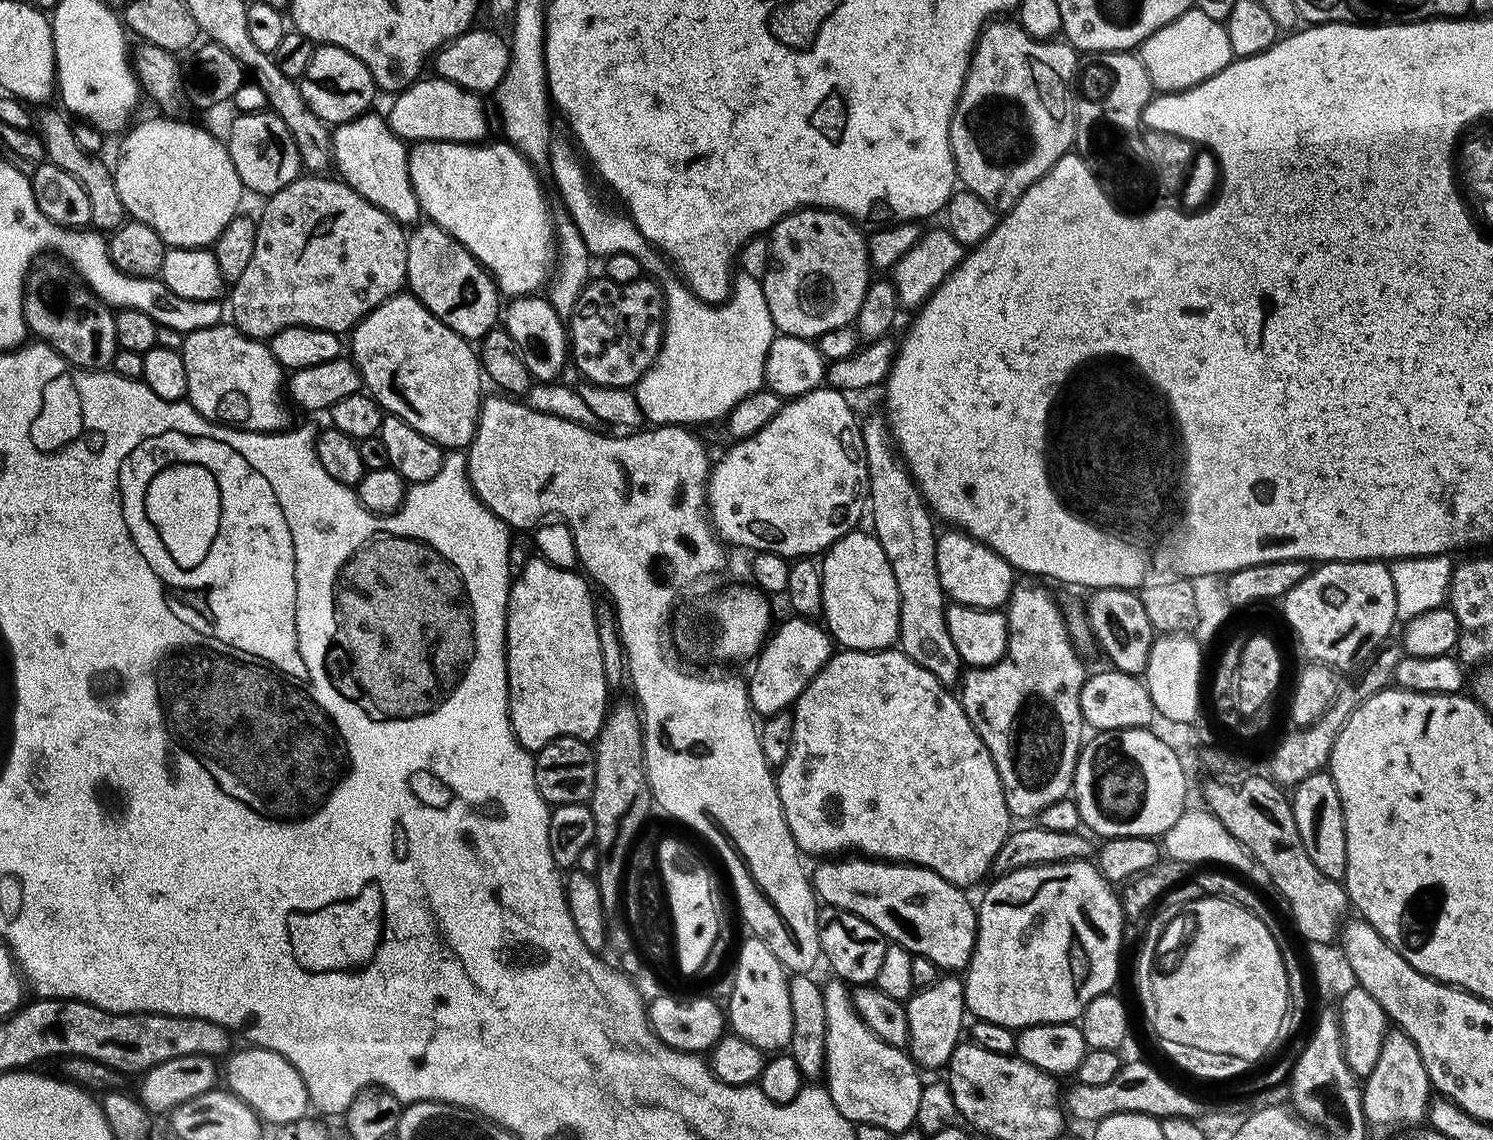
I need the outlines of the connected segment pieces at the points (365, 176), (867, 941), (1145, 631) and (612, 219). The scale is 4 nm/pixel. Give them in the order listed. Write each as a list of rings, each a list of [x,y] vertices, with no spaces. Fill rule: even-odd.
[[[365,114],[345,124],[335,125],[332,133],[332,159],[339,179],[349,184],[366,202],[390,214],[399,224],[412,226],[421,219],[420,203],[412,189],[408,169],[409,145],[392,133],[383,115]]]
[[[821,907],[816,913],[818,918],[818,938],[820,939],[820,951],[823,959],[828,960],[832,967],[831,975],[844,981],[849,986],[868,986],[878,978],[878,970],[882,970],[882,958],[886,958],[886,950],[890,941],[870,922],[858,918],[858,914],[847,912],[841,908]]]
[[[1106,587],[1095,589],[1089,596],[1086,611],[1095,643],[1104,650],[1115,671],[1131,676],[1143,675],[1156,633],[1150,626],[1150,618],[1143,609],[1139,593],[1133,589]]]
[[[560,136],[551,137],[548,145],[550,169],[552,168],[552,180],[556,183],[557,190],[560,191],[560,200],[564,203],[563,211],[574,222],[574,226],[578,226],[578,234],[586,246],[589,257],[607,258],[616,252],[625,252],[638,258],[641,269],[645,273],[656,274],[652,272],[662,271],[664,264],[666,265],[665,257],[638,231],[631,219],[627,215],[619,216],[618,213],[603,208],[596,201],[596,196],[592,193],[591,186],[588,185],[588,176],[584,173],[585,165],[583,163],[580,165],[576,161],[576,156],[572,153],[573,145],[569,144]]]

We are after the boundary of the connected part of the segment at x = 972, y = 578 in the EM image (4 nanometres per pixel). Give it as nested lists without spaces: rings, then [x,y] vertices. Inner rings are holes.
[[[941,531],[936,538],[936,561],[938,582],[942,582],[945,597],[954,604],[1003,609],[1011,598],[1013,587],[1018,580],[1012,565],[1006,562],[1006,558],[999,556],[993,548],[986,546],[980,540],[975,540],[967,532],[944,531]]]

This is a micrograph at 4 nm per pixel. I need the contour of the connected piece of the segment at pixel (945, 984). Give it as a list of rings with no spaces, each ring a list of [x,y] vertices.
[[[946,974],[928,988],[913,993],[905,1001],[909,1028],[908,1053],[921,1068],[945,1067],[960,1043],[964,1016],[967,1015],[963,981]]]

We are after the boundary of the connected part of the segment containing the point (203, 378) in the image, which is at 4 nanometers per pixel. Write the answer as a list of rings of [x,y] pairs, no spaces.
[[[228,322],[206,330],[194,330],[183,340],[188,383],[186,400],[198,414],[214,424],[239,428],[242,432],[283,432],[289,427],[289,405],[284,393],[286,372],[265,341],[244,335]]]

